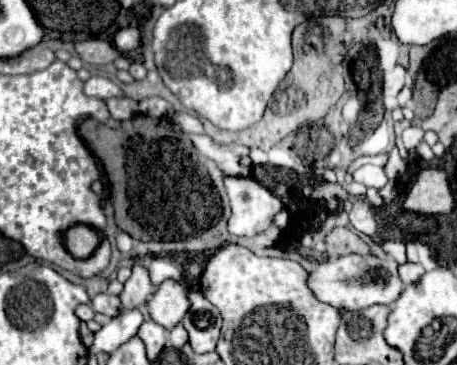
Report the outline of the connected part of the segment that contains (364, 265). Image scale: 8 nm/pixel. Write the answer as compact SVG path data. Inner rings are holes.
M355 253L319 263L317 269L309 273L307 285L319 301L345 311L359 311L371 305L391 305L403 291L403 283L397 275L397 263L393 259Z

